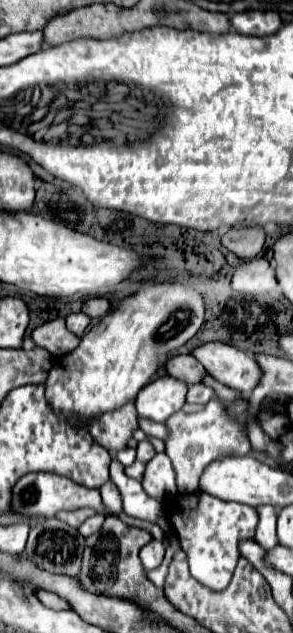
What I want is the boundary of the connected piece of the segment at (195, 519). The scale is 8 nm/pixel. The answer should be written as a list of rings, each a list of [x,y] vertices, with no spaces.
[[[201,494],[197,510],[173,510],[169,512],[171,526],[181,540],[181,548],[187,552],[191,574],[213,590],[223,590],[235,570],[239,558],[239,540],[253,538],[257,526],[257,512],[245,504],[231,504],[209,494]]]

